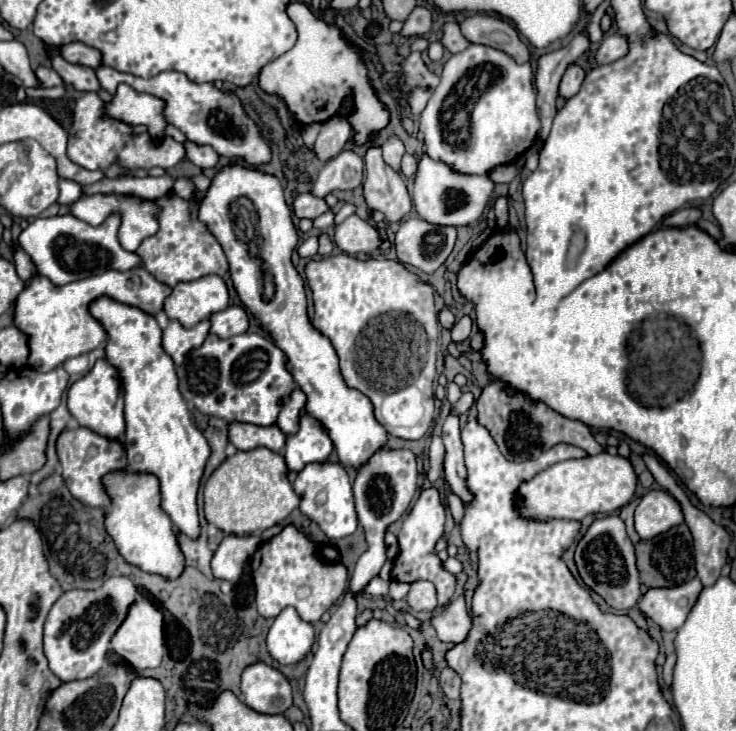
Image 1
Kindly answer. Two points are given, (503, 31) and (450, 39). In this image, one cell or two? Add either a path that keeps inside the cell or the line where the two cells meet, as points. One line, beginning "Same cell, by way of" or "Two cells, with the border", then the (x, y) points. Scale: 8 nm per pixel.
Two cells, with the border (459, 20), (461, 34), (463, 34), (463, 36), (470, 43)

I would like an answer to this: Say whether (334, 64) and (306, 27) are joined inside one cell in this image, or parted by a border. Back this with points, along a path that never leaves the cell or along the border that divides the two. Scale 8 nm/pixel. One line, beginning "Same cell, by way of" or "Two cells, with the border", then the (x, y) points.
Same cell, by way of (317, 48)

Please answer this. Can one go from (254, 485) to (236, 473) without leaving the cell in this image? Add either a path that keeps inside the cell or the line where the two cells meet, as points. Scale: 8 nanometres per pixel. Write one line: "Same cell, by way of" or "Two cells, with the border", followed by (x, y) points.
Same cell, by way of (244, 482)

